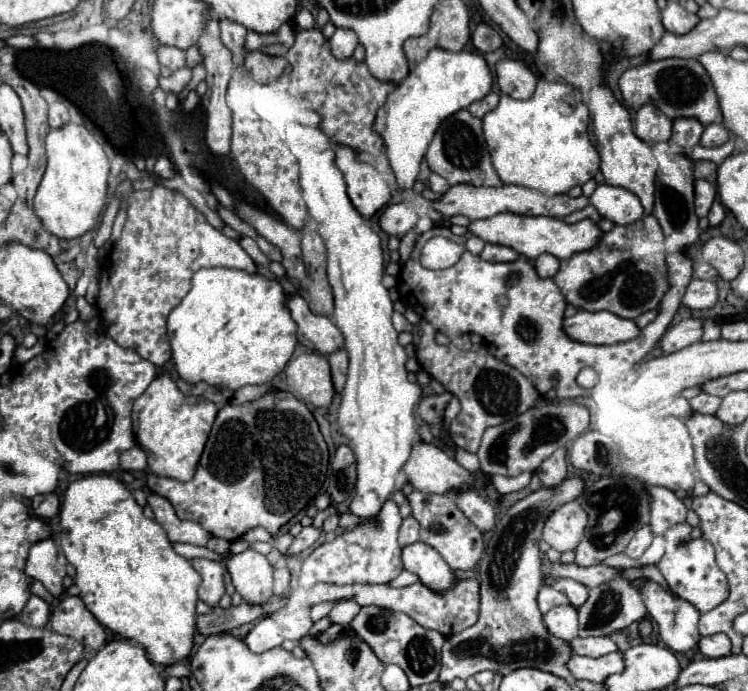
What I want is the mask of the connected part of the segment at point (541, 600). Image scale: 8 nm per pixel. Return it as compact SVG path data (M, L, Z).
M542 586L538 592L538 608L542 614L546 614L550 608L560 606L560 604L568 604L568 598L562 592L556 592L554 588Z

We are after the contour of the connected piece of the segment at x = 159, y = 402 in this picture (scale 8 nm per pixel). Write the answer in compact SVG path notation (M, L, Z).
M168 374L158 376L134 402L132 410L138 446L152 454L152 460L148 460L150 472L180 482L192 480L217 414L216 404L198 398L184 398Z

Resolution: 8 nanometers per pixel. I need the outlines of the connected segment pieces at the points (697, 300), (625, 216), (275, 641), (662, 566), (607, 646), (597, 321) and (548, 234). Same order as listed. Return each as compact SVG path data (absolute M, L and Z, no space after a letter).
M692 278L682 298L682 304L692 310L702 310L702 308L712 308L716 300L718 300L718 294L716 294L716 284L712 280Z
M598 184L590 196L590 204L602 218L612 220L614 224L630 224L644 216L644 208L636 194L610 184Z
M262 618L244 638L244 644L260 654L260 652L266 652L270 648L276 648L282 644L282 636L280 636L280 626L276 624L274 618Z
M696 538L696 540L690 540L682 546L678 546L674 552L668 552L660 562L658 562L658 570L662 572L662 576L666 578L668 582L668 588L688 600L690 604L694 604L702 614L710 612L712 608L716 608L720 602L726 600L728 596L728 582L726 582L726 576L722 570L718 570L716 566L716 556L714 556L714 548L712 544L708 544L706 540L702 538Z
M588 636L588 638L574 638L570 642L570 648L574 654L580 654L580 656L590 656L590 658L600 658L600 656L606 656L610 652L616 652L616 644L608 638L608 636Z
M576 312L564 318L564 332L584 344L616 344L638 336L638 326L632 320L624 320L612 312Z
M500 212L496 216L488 218L488 220L474 220L474 222L470 222L468 230L474 236L482 238L484 242L504 244L504 246L514 248L518 254L524 254L526 258L532 258L532 260L536 260L544 252L550 252L560 260L570 258L574 252L582 252L582 250L592 248L598 242L600 234L602 234L600 228L590 218L584 218L584 220L576 222L576 224L567 224L561 218L516 216L512 212Z

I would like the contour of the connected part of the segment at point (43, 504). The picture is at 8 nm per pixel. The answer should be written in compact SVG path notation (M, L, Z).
M40 494L30 500L30 510L34 512L34 516L42 520L52 518L58 512L58 508L60 508L60 500L56 494Z

